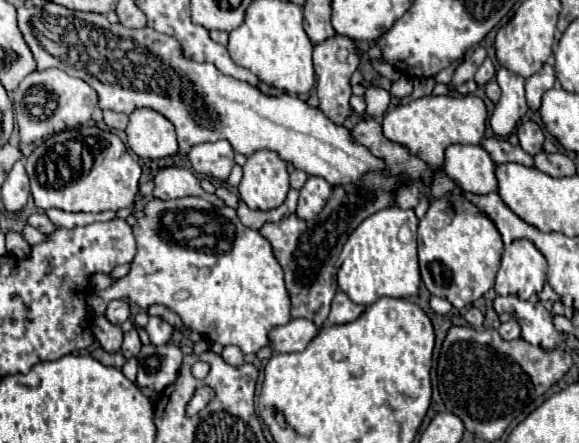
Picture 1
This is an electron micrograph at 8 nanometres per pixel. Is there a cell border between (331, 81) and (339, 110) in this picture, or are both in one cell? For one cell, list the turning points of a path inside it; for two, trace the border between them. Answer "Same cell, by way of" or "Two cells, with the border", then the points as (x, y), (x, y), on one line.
Same cell, by way of (329, 97)

